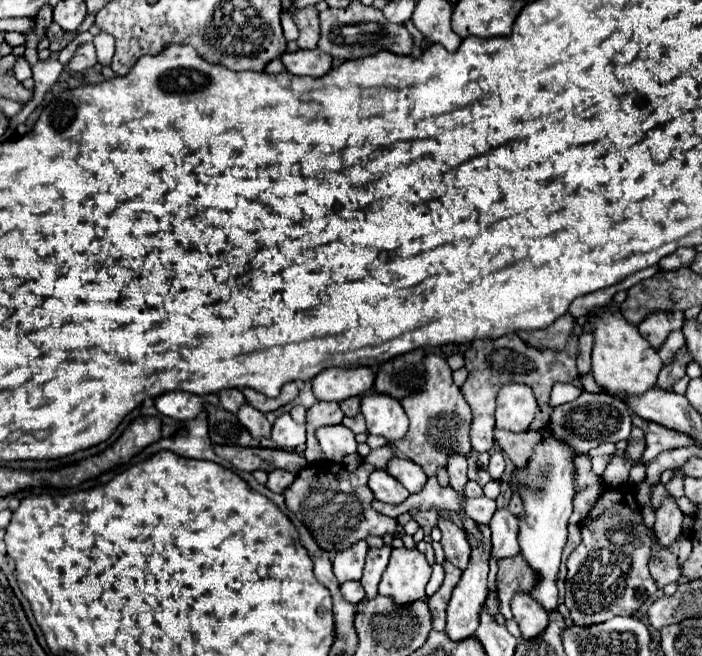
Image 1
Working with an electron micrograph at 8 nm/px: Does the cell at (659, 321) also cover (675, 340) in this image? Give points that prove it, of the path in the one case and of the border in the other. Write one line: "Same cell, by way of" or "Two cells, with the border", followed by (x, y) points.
Two cells, with the border (658, 349), (662, 347), (662, 344), (664, 344), (670, 332), (681, 330)

